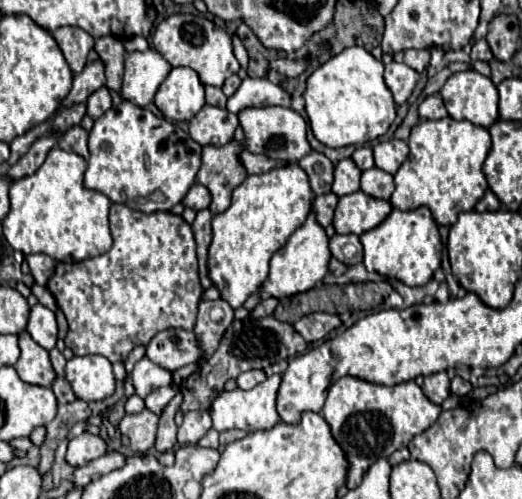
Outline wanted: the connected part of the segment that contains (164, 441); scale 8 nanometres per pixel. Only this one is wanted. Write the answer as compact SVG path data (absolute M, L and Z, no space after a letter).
M177 394L169 402L169 406L163 410L163 414L159 418L159 432L157 432L157 442L155 442L157 452L167 452L177 442L177 426L173 422L173 416L179 410L179 404L181 404L181 394Z

